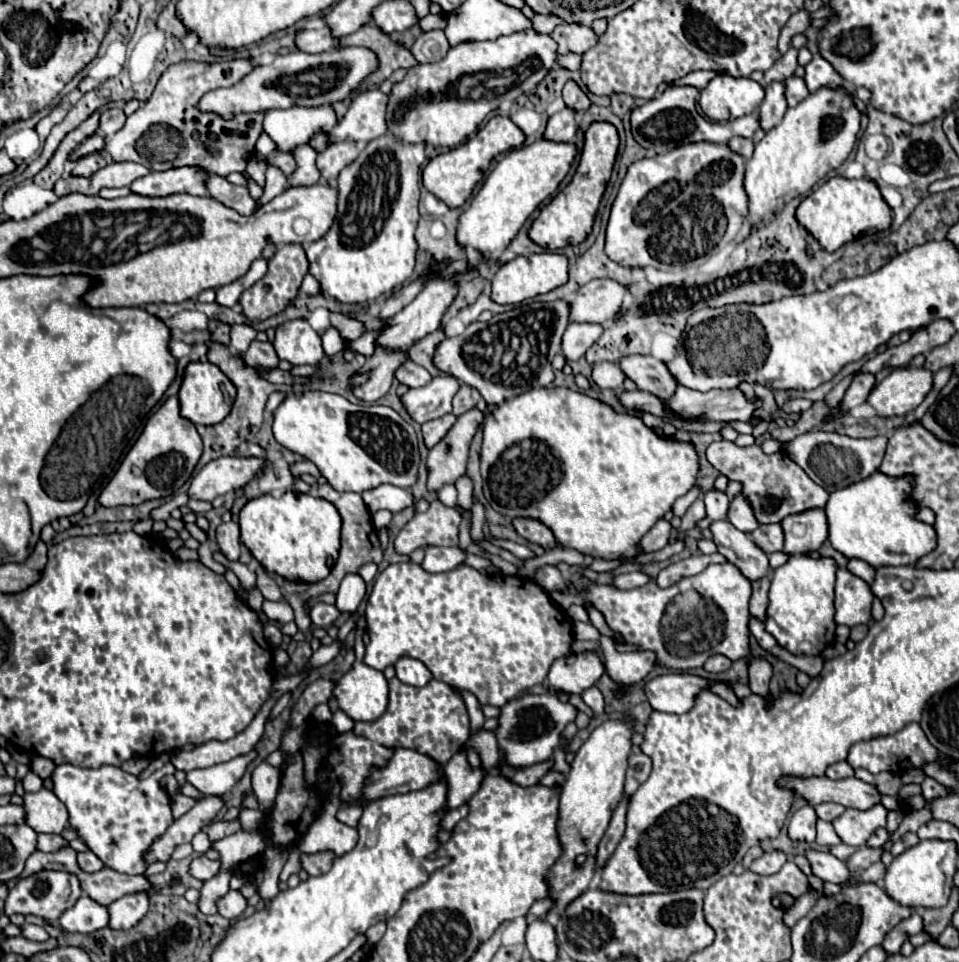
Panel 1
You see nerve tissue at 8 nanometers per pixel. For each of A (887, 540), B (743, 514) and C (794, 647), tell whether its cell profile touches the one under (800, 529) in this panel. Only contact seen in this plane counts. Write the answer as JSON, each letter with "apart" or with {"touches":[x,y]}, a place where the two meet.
{"A":{"touches":[826,523]},"B":"apart","C":{"touches":[799,554]}}

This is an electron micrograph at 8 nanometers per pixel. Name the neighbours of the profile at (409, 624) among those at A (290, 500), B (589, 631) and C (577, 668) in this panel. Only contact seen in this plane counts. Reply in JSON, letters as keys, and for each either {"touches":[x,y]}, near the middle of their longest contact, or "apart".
{"A":"apart","B":{"touches":[572,631]},"C":{"touches":[552,664]}}

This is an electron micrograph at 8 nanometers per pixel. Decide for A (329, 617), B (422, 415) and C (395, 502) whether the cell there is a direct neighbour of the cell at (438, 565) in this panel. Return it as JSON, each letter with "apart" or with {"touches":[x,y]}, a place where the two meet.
{"A":"apart","B":"apart","C":"apart"}

